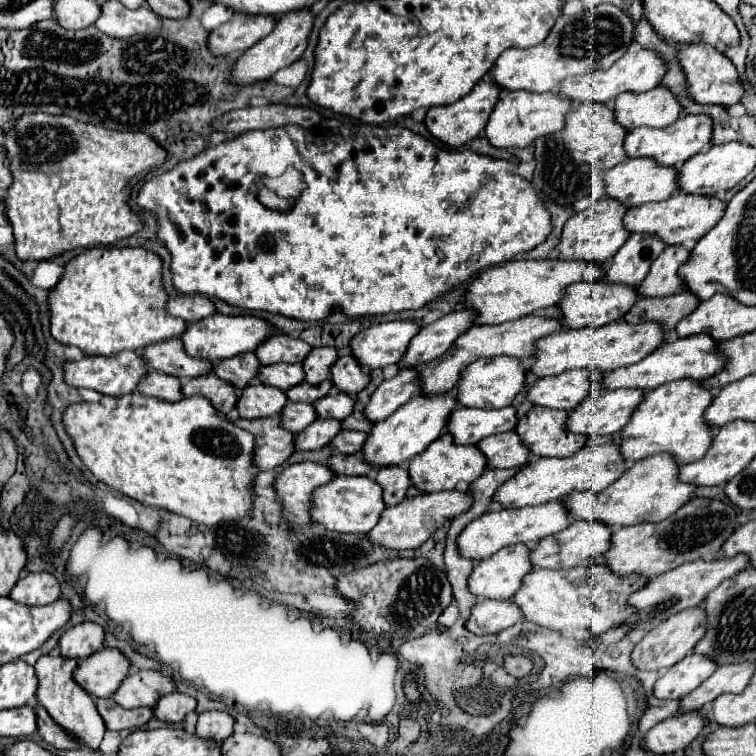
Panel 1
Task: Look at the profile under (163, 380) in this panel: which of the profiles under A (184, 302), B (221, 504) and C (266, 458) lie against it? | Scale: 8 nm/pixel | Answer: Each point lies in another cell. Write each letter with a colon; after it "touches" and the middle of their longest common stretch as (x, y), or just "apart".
A: apart
B: touches (158, 398)
C: apart

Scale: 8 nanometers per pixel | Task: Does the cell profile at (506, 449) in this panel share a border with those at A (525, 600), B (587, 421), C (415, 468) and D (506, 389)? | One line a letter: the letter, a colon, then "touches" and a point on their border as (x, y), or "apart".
A: apart
B: apart
C: touches (483, 454)
D: apart

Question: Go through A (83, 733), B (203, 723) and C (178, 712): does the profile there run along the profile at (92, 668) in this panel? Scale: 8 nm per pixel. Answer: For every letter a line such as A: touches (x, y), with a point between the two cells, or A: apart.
A: touches (81, 685)
B: apart
C: apart

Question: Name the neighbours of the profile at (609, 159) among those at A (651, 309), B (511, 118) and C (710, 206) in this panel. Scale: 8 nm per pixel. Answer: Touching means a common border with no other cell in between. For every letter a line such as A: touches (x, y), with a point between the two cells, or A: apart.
A: apart
B: touches (558, 130)
C: apart

